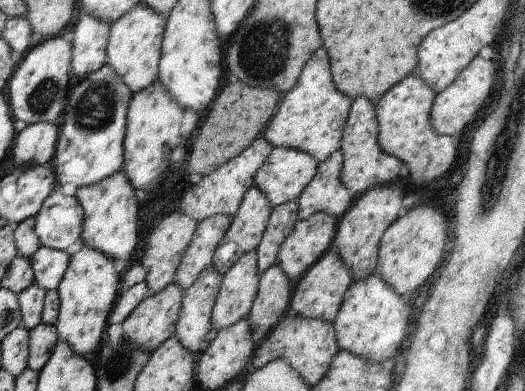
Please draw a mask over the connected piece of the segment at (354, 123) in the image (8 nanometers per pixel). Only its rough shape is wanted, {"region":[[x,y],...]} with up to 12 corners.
{"region":[[353,100],[342,181],[363,195],[405,163],[379,144],[377,104]]}

